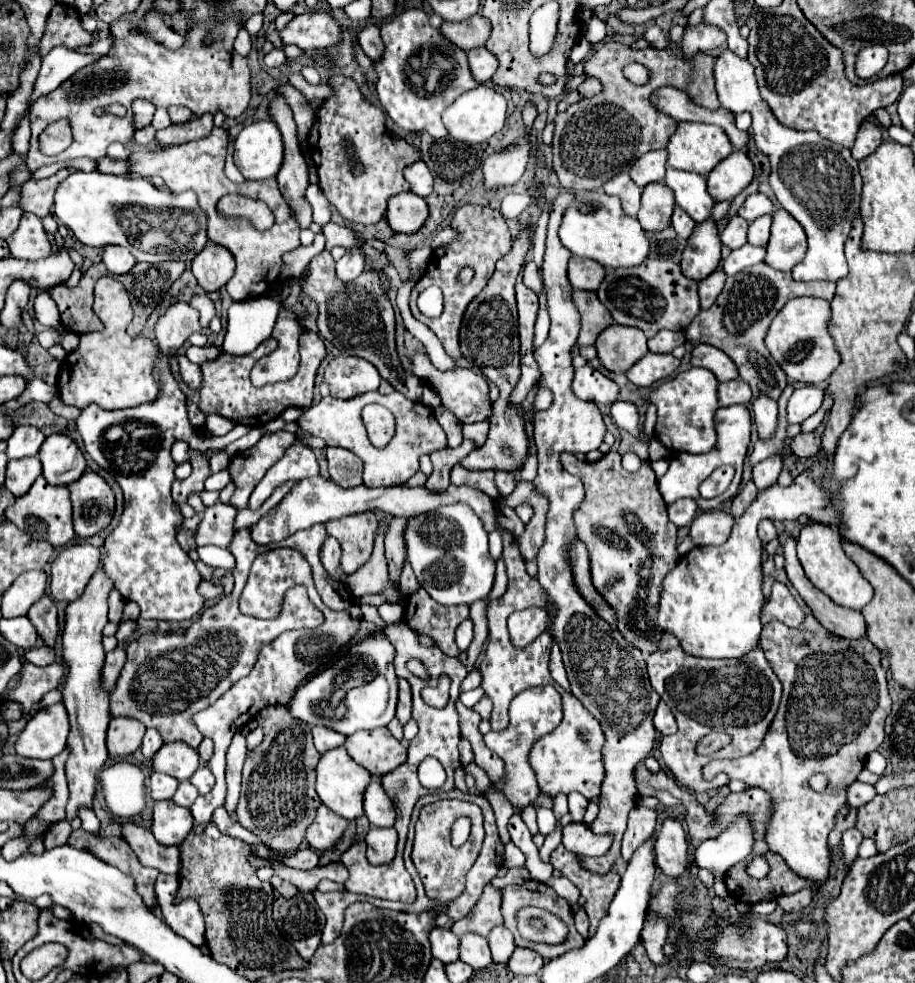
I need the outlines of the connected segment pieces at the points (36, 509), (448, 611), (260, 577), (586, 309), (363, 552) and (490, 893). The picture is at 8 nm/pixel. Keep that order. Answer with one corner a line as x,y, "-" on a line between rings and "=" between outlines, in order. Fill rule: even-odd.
37,477
29,493
25,493
25,497
19,497
13,507
5,509
5,519
15,523
21,531
29,533
33,539
47,541
53,547
67,545
75,537
73,525
71,525
71,501
69,501
67,487
49,485
45,477
=
419,587
415,593
407,595
405,623
419,633
431,635
443,653
457,657
459,649
455,645
455,629
461,621
469,617
467,605
439,605
429,597
429,593
=
271,549
261,553
251,567
247,585
241,593
241,605
259,603
259,593
281,593
281,581
315,587
307,559
295,549
=
575,291
573,299
575,299
575,305
577,305
577,309
581,313
581,321
583,321
577,345
579,347
593,345
595,339
597,339
597,335
613,323
613,317
605,309
605,305
597,299
597,293
=
373,511
341,517
335,521
325,523
327,533
333,535
343,549
341,555
341,567
347,575
355,573
363,561
371,557
373,541
379,529
379,519
=
487,885
483,889
483,895
479,897
477,905
473,907
473,911
465,919
455,921
451,925
451,931
457,937
461,937
465,933
477,933
477,935
487,937
491,933
491,929
501,925
501,923
503,923
503,917
501,917
501,891

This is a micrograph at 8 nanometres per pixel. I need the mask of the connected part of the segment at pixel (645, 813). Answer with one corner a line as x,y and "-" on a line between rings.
643,805
631,809
627,831
623,835
623,849
621,849
625,863
629,861
637,845
641,845
641,841
647,841
655,833
655,825
657,825
657,813
653,809
647,809

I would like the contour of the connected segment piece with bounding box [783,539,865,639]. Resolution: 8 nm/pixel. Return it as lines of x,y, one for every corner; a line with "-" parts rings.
789,539
783,545
785,555
785,571
791,579
793,587
799,591
803,601
813,609
813,615
829,629
831,633
837,633
839,637
847,639
859,639
865,635
865,621
859,611
845,609
841,605
835,605
823,591
811,585
811,581
805,577
805,571
797,559
795,553
795,539

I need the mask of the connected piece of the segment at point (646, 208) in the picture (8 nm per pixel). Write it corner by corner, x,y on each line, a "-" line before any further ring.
653,183
643,189
639,223
645,231
663,231
671,225
671,215
675,209
675,197
665,183

